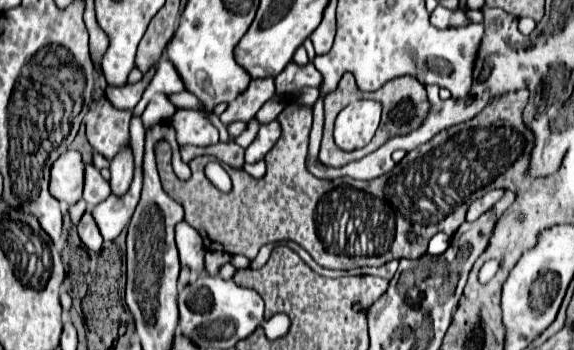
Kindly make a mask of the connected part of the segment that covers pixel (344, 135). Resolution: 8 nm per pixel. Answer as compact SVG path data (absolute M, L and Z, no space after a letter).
M361 99L347 105L335 121L335 143L343 151L355 151L365 147L379 127L379 117L379 101Z

